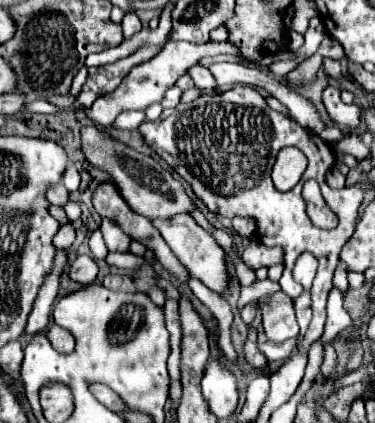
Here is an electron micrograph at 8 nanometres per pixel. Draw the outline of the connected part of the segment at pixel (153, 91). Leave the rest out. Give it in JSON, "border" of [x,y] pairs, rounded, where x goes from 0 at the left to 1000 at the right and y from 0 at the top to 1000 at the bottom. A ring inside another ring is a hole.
{"border":[[[555,95],[549,104],[507,104],[507,99],[448,99],[432,123],[421,132],[411,132],[405,142],[395,147],[379,147],[368,156],[357,156],[347,165],[347,175],[325,189],[325,199],[293,217],[293,222],[277,222],[272,232],[261,232],[240,260],[229,260],[235,279],[245,279],[256,293],[267,298],[293,298],[304,293],[304,284],[320,274],[320,265],[336,265],[336,260],[389,260],[400,246],[411,241],[432,241],[437,232],[437,217],[464,203],[464,194],[501,170],[507,156],[517,156],[523,147],[533,147],[539,137],[555,137],[555,132],[581,132],[581,128],[613,128],[613,132],[635,132],[635,137],[651,137],[635,118],[635,109],[624,109],[624,99],[613,95],[597,95],[597,99],[565,99]]]}

